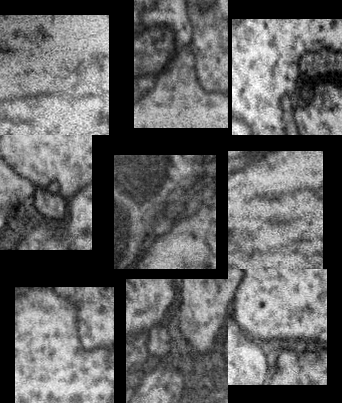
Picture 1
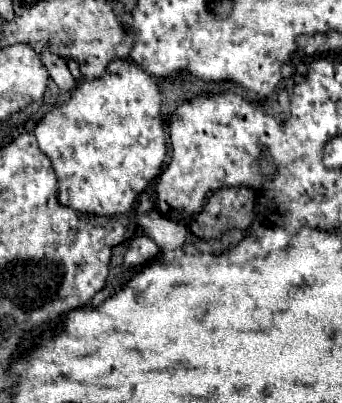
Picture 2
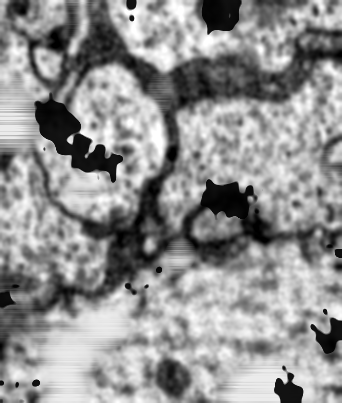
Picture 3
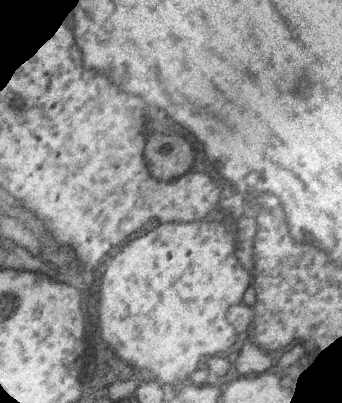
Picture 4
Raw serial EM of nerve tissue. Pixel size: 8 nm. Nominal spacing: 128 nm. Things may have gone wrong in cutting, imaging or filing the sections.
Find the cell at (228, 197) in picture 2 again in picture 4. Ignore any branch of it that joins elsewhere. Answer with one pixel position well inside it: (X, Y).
(168, 156)

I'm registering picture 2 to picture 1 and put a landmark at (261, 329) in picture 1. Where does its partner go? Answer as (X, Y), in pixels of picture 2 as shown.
(163, 79)

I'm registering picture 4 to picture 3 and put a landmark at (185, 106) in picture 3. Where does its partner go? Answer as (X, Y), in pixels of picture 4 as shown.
(90, 254)

